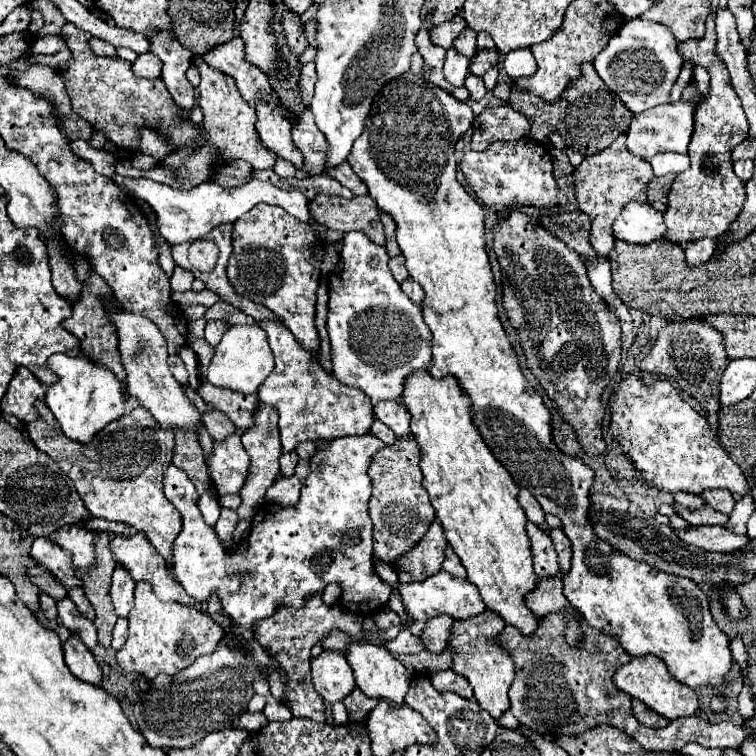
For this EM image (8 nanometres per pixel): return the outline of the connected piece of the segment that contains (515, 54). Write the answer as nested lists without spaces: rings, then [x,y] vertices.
[[[514,49],[504,57],[504,71],[510,79],[530,77],[536,71],[536,59],[532,57],[530,49]]]

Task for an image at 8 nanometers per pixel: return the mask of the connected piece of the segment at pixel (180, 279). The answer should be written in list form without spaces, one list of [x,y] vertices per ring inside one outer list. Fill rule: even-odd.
[[[176,265],[174,273],[170,277],[170,283],[172,283],[174,291],[190,291],[192,289],[192,279],[194,279],[192,271],[186,271],[186,269]]]

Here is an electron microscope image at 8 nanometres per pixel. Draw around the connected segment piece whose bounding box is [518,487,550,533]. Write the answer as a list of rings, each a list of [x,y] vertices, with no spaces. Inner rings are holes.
[[[520,487],[518,503],[522,505],[522,509],[526,511],[526,515],[528,515],[528,519],[530,519],[532,523],[538,523],[540,527],[544,527],[544,529],[546,529],[546,533],[550,533],[550,529],[548,529],[548,525],[546,525],[546,521],[544,521],[544,511],[542,511],[540,503],[536,501],[536,497],[534,497],[528,489]]]

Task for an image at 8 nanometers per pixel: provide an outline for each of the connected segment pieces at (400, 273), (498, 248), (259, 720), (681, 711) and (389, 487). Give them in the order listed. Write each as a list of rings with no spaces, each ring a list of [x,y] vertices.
[[[404,255],[392,257],[388,265],[390,265],[390,271],[392,271],[392,275],[394,275],[394,279],[396,279],[398,283],[404,283],[406,279],[410,279],[410,275],[408,275],[408,271],[406,271],[406,267],[404,267]]]
[[[522,209],[512,211],[508,219],[498,221],[498,225],[494,227],[494,251],[502,267],[504,307],[512,327],[518,329],[520,345],[524,347],[528,367],[550,395],[554,407],[558,407],[564,419],[574,425],[582,449],[588,455],[604,453],[606,443],[600,431],[604,409],[600,405],[600,395],[618,371],[622,349],[618,317],[592,289],[586,275],[586,265],[580,261],[580,255],[576,251],[570,251],[560,239],[548,233],[536,219],[526,215]]]
[[[242,713],[242,715],[238,717],[238,721],[236,721],[234,727],[246,729],[248,733],[254,733],[254,731],[258,731],[258,727],[264,727],[266,723],[268,723],[268,721],[266,721],[266,717],[264,717],[262,713]]]
[[[646,655],[646,657],[632,657],[628,663],[624,663],[616,673],[614,673],[614,685],[618,689],[622,689],[624,693],[628,693],[630,697],[642,701],[644,705],[648,705],[652,711],[656,711],[658,715],[666,717],[666,719],[678,719],[678,717],[688,717],[694,715],[698,709],[698,697],[696,691],[690,689],[688,685],[676,681],[666,663],[660,657],[654,655]]]
[[[400,437],[394,445],[386,445],[374,453],[368,475],[372,479],[372,497],[370,497],[370,519],[374,523],[374,557],[388,563],[396,561],[410,545],[428,531],[434,521],[434,507],[430,505],[428,493],[422,487],[422,471],[418,467],[420,451],[412,437]]]

